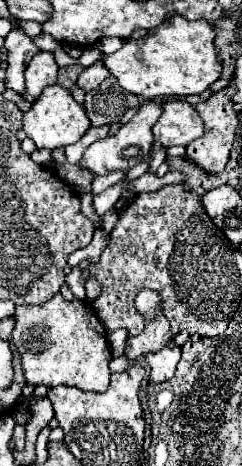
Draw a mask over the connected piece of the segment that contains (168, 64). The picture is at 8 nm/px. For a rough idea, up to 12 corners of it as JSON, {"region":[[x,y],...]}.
{"region":[[173,16],[115,54],[32,38],[58,66],[105,60],[143,98],[205,92],[221,78],[207,20]]}

